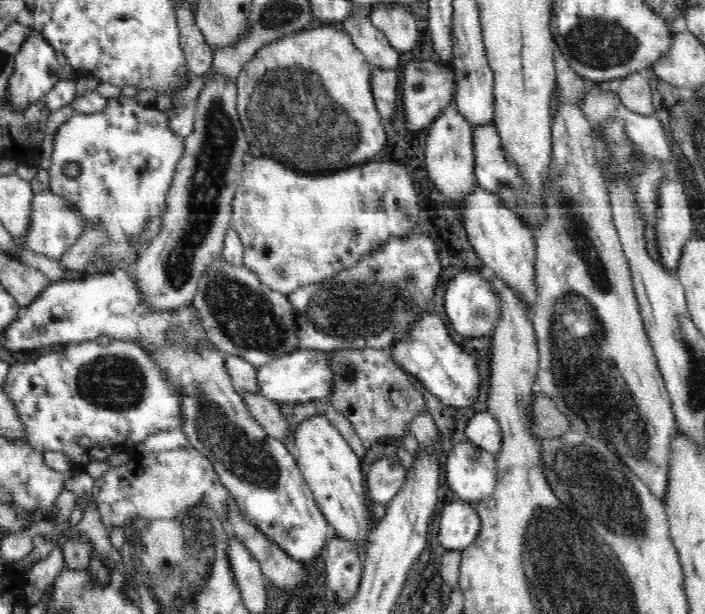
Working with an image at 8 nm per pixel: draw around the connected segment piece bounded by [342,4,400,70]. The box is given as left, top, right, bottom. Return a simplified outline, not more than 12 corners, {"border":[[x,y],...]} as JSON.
{"border":[[352,6],[342,24],[369,66],[396,70],[400,56],[371,24]]}

